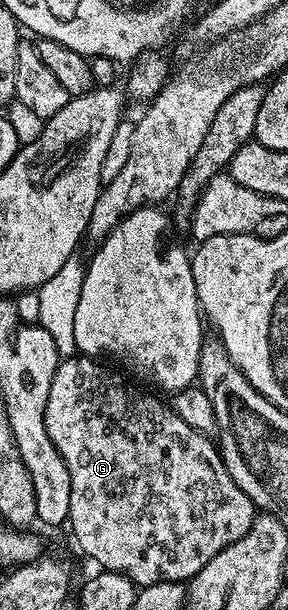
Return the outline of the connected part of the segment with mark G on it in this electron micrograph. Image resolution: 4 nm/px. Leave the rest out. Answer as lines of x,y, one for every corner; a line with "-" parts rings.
74,355
68,359
60,360
57,371
53,375
53,383
49,387
49,403
45,403
45,431
49,439
53,439
53,447
65,459
65,467
69,467
69,515
67,521
71,525
71,533
79,544
79,549
87,557
92,557
99,564
98,568
113,573
123,573
128,579
134,581
136,586
152,585
158,581
190,582
192,577
213,559
225,547
237,543
241,535
249,531
254,523
257,510
249,495
233,483
229,471
223,465
216,442
208,434
198,433
181,415
177,415
166,400
154,397
151,393
142,393
139,389
127,385
127,381
119,373
103,366
102,360
86,355

